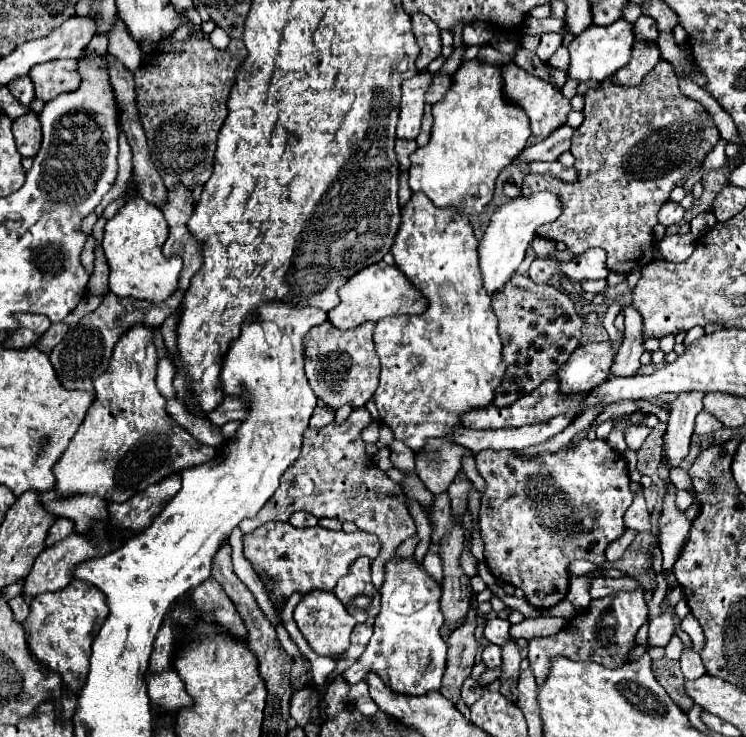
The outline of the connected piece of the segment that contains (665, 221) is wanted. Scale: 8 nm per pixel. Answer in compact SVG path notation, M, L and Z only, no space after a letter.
M666 201L658 213L658 221L664 225L664 227L670 227L670 225L676 225L684 219L686 211L678 205L678 203L672 203L672 201Z

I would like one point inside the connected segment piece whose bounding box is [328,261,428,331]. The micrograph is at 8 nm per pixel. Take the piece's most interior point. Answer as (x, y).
(378, 291)

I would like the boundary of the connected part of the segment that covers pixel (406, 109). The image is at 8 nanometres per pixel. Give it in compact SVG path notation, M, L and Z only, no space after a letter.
M428 71L418 73L402 83L402 103L400 117L396 127L398 139L416 139L420 133L420 121L424 113L424 93L432 83L432 75Z

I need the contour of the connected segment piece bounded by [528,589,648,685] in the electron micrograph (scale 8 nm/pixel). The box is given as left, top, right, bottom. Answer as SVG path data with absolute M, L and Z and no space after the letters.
M636 589L632 593L614 593L602 599L596 599L590 603L590 607L578 615L574 615L572 621L566 623L566 627L556 633L554 637L536 637L528 645L528 661L530 669L536 677L536 683L544 683L548 677L550 659L556 655L564 655L572 661L596 661L604 667L622 667L630 661L628 653L636 647L636 633L638 629L648 621L648 607L644 601L644 591Z

